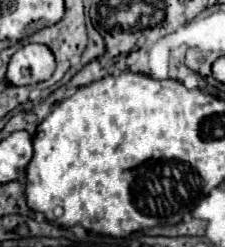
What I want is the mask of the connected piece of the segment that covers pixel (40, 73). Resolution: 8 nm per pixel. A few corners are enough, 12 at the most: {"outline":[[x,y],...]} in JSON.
{"outline":[[45,45],[17,51],[17,85],[37,85],[55,71]]}

